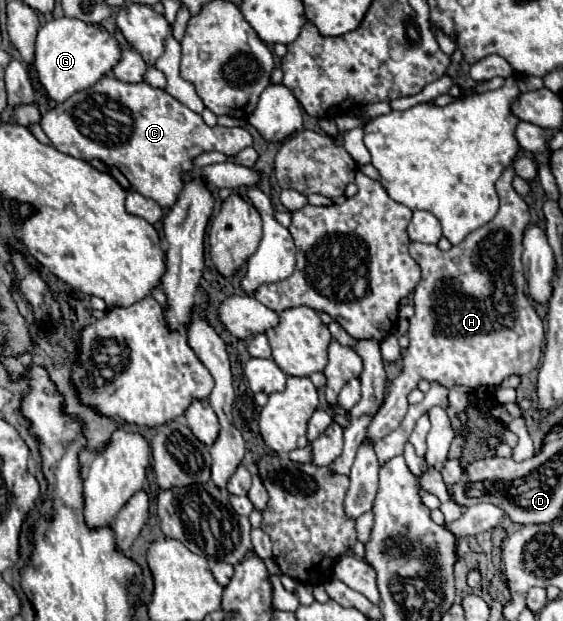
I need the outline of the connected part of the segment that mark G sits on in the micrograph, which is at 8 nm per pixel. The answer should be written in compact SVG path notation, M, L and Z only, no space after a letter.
M52 19L40 27L34 51L34 69L40 87L54 103L64 103L70 95L92 87L100 77L110 75L120 59L120 47L114 37L102 27L80 19Z

